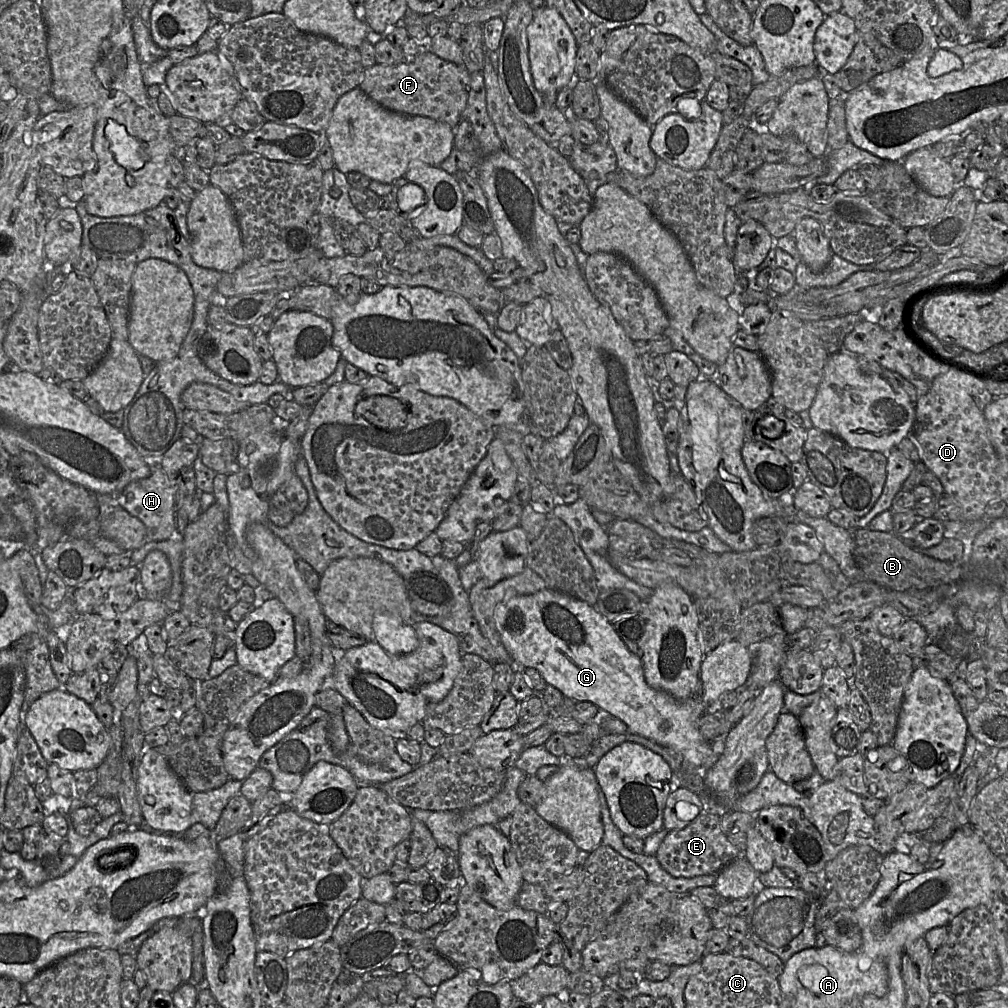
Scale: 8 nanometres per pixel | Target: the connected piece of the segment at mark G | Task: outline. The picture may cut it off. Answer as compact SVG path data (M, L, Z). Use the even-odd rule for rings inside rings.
M545 588L535 594L516 596L511 598L507 602L500 604L495 609L494 619L496 629L501 636L505 648L511 655L513 662L517 664L521 669L526 667L535 668L545 679L547 684L557 688L564 696L569 697L575 701L592 702L593 704L598 706L599 709L606 710L612 716L615 716L622 720L628 727L627 732L638 734L662 746L674 749L675 751L681 753L686 761L688 761L690 764L693 764L693 766L701 768L702 770L710 768L719 759L719 756L724 750L725 737L718 737L714 741L705 740L699 732L698 720L707 712L707 708L709 706L716 706L718 704L718 700L723 693L729 691L737 691L737 693L739 693L742 689L746 688L746 686L744 685L751 671L751 654L748 648L742 645L739 641L731 640L724 642L705 655L700 666L700 680L703 684L703 694L701 698L688 698L686 700L677 700L670 694L662 690L654 689L648 685L644 677L642 659L640 659L638 656L628 650L627 646L619 638L616 631L614 630L612 623L607 621L605 617L600 612L598 612L595 607L589 605L585 601L579 600L562 592Z

